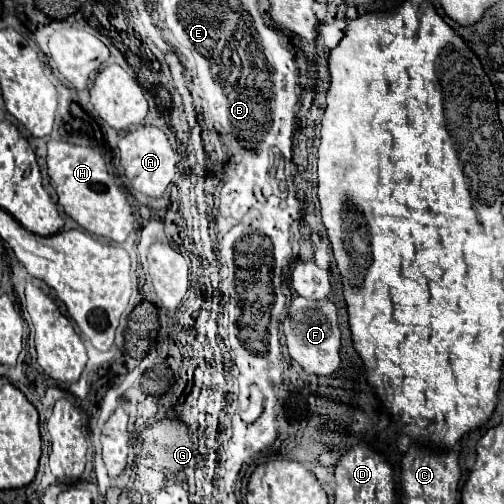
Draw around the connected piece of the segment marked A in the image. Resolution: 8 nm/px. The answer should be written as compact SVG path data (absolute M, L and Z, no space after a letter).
M142 126L142 128L122 136L118 142L118 148L120 148L120 156L122 156L120 164L124 168L124 174L130 180L130 184L136 184L134 190L144 196L150 196L150 198L164 196L166 188L172 184L172 178L178 170L178 154L170 146L166 134L154 126Z

